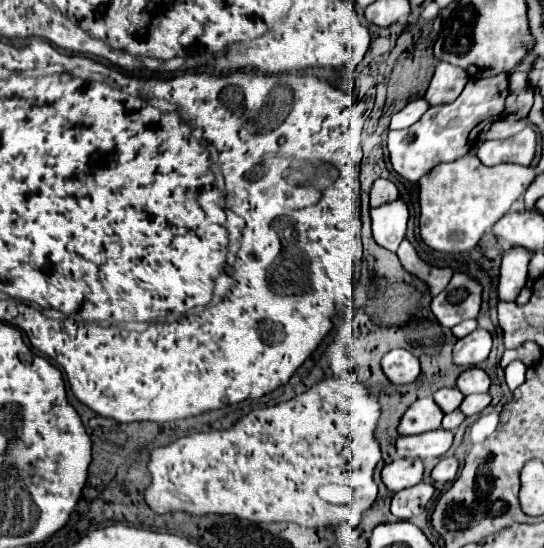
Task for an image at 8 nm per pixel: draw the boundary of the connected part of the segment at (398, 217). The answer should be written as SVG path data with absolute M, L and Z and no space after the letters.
M399 196L387 204L371 208L371 220L373 220L375 242L395 252L407 232L407 222L409 222L407 202Z

